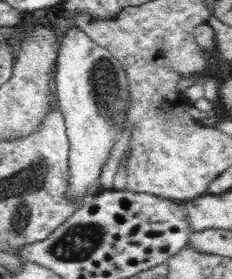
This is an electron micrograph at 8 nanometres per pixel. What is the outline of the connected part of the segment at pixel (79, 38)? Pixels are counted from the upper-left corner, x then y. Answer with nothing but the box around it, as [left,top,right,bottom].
[56,27,132,203]

